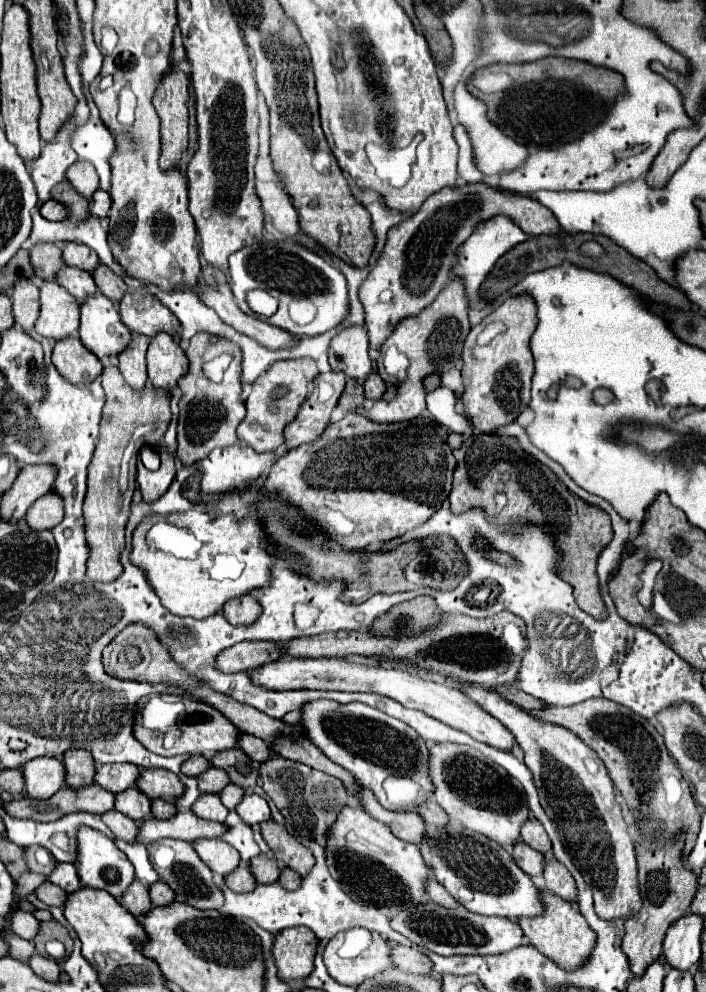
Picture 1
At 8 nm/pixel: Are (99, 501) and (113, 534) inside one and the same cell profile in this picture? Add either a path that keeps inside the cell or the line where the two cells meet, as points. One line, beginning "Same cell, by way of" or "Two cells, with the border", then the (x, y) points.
Same cell, by way of (112, 515)

